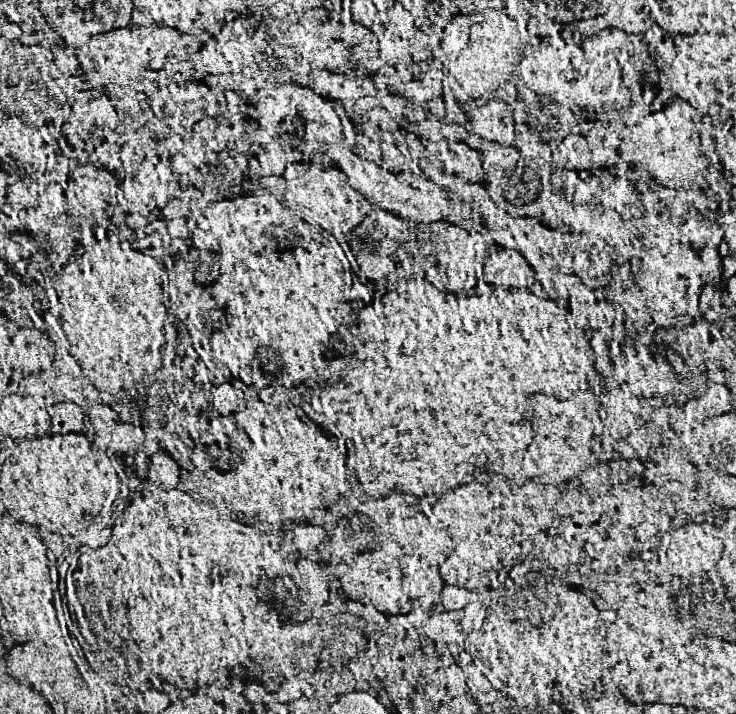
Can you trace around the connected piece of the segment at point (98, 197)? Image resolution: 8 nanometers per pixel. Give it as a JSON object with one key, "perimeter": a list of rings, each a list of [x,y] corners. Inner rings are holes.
{"perimeter":[[[80,165],[68,177],[66,199],[74,217],[98,215],[112,195],[116,177],[112,171],[94,165]]]}

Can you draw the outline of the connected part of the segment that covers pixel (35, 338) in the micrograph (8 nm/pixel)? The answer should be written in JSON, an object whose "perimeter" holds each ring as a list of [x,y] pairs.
{"perimeter":[[[20,329],[10,341],[6,357],[20,373],[40,373],[52,365],[52,347],[36,329]]]}

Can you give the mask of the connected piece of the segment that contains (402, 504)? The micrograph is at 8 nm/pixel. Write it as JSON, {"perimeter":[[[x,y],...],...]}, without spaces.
{"perimeter":[[[388,495],[378,501],[362,503],[352,515],[352,521],[340,523],[334,529],[330,541],[332,555],[332,573],[340,581],[340,589],[350,597],[366,605],[372,605],[376,611],[388,613],[408,613],[408,611],[430,611],[438,601],[444,581],[440,577],[440,565],[452,555],[452,539],[438,529],[428,517],[416,513],[400,495]]]}

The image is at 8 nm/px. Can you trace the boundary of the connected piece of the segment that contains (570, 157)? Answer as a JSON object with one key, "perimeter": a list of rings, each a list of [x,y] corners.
{"perimeter":[[[570,133],[552,153],[552,163],[558,169],[566,169],[566,171],[590,171],[594,169],[594,161],[592,161],[592,153],[590,147],[586,143],[586,139],[582,135],[574,135]]]}

